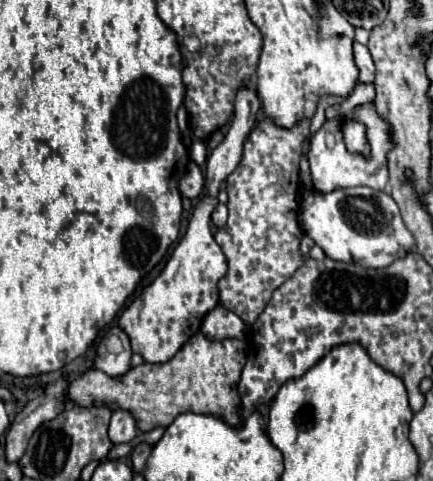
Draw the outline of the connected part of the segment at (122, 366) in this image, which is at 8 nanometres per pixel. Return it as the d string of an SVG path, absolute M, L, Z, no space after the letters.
M116 332L118 338L122 340L124 344L124 350L120 354L112 354L106 350L104 344L98 346L98 356L94 360L96 368L112 378L122 378L128 370L130 370L130 356L132 356L132 350L130 350L130 342L128 342L128 336L124 332Z

